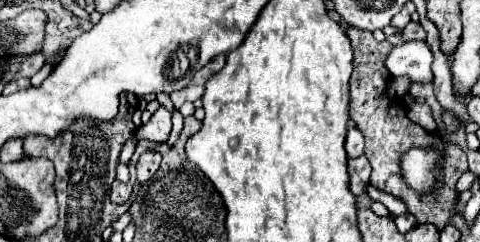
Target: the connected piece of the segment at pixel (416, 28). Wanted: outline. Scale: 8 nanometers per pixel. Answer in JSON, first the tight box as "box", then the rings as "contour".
{"box":[403,22,427,40],"contour":[[[409,22],[405,28],[403,28],[403,38],[405,40],[425,40],[427,32],[423,30],[423,26],[419,22]]]}

